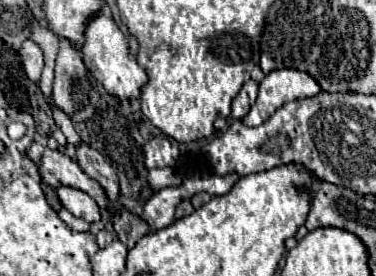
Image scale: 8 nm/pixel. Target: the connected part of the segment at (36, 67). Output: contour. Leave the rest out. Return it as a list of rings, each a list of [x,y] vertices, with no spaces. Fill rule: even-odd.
[[[25,40],[25,44],[21,46],[19,54],[21,54],[21,60],[23,60],[27,76],[33,82],[39,82],[41,70],[43,70],[43,52],[41,52],[41,48],[33,40]]]

